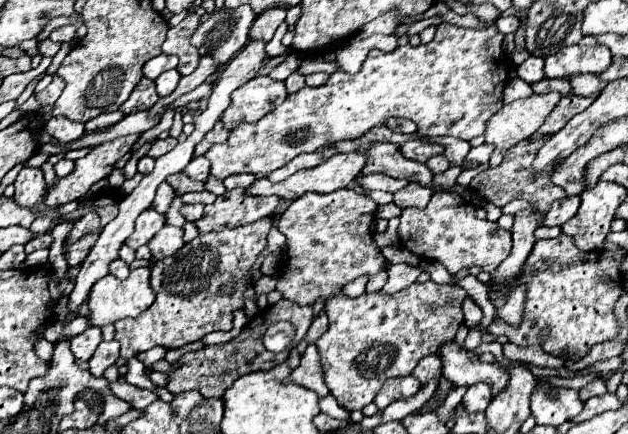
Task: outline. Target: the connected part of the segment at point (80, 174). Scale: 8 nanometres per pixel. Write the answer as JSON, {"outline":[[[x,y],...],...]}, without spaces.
{"outline":[[[124,135],[94,147],[86,157],[74,161],[74,171],[68,177],[58,179],[58,185],[54,185],[54,189],[48,189],[44,205],[60,207],[68,201],[82,199],[92,185],[110,175],[116,161],[124,157],[136,141],[138,135]]]}

